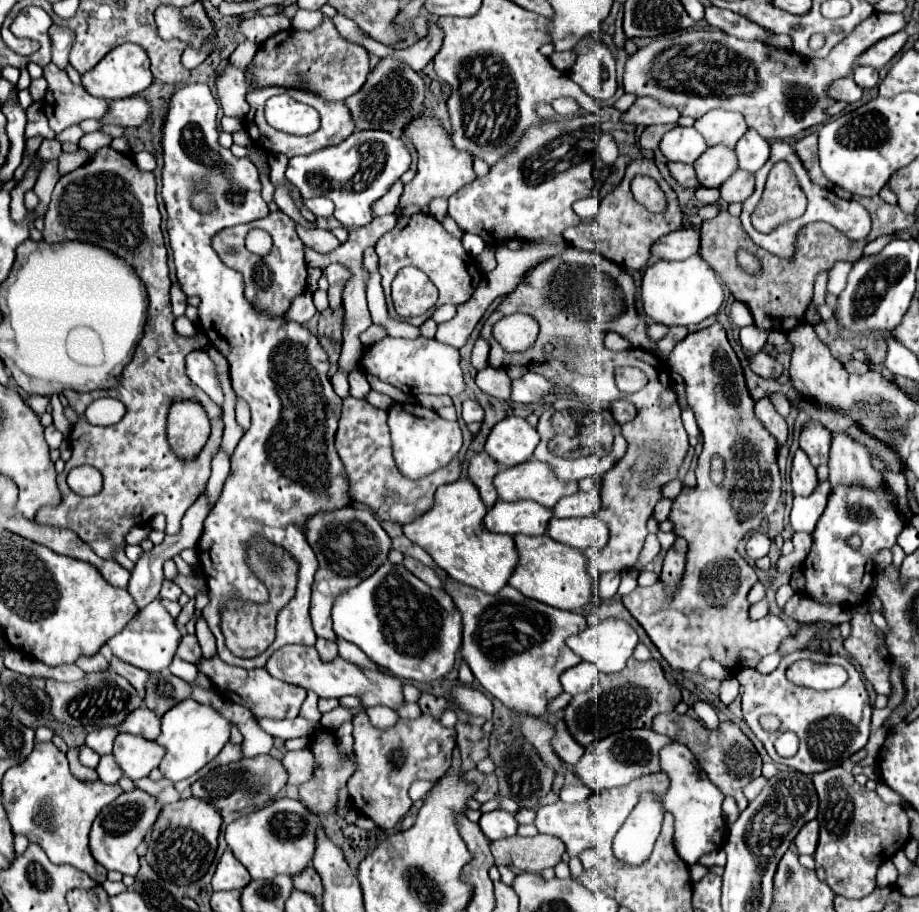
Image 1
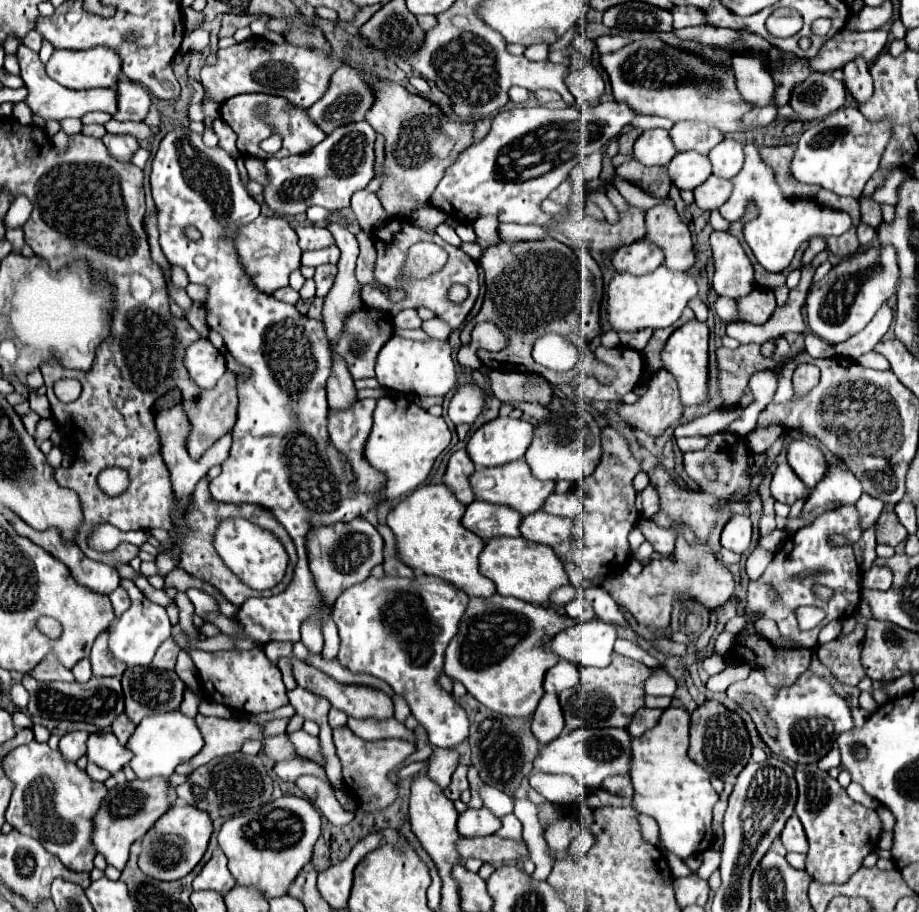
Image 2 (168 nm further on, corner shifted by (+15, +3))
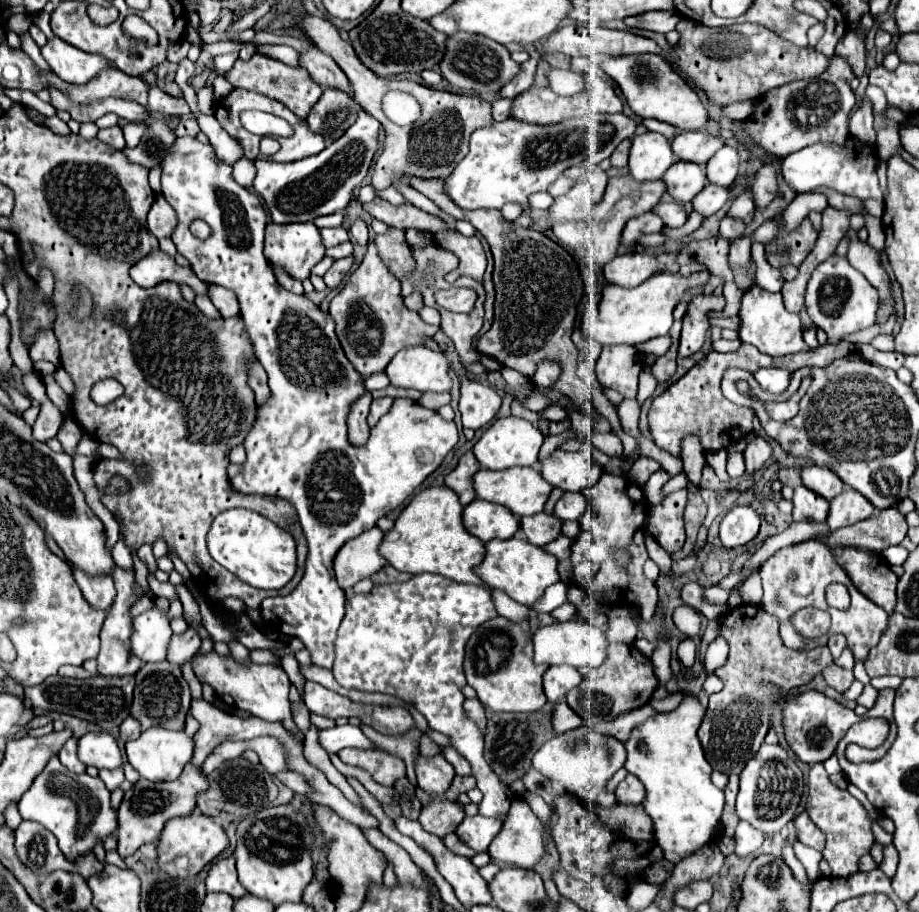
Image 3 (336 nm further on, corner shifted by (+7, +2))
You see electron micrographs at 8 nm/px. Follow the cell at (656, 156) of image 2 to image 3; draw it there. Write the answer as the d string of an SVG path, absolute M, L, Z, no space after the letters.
M645 132L633 138L629 154L629 172L633 178L653 180L661 178L665 170L677 162L677 156L671 150L671 144L665 136L655 132Z

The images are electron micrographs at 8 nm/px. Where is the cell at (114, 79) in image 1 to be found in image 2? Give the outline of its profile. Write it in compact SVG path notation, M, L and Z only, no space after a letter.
M93 47L87 51L55 49L45 69L49 77L67 89L113 87L121 73L121 59L107 47Z

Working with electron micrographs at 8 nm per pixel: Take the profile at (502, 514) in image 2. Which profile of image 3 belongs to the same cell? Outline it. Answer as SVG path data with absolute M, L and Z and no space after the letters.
M473 500L465 508L463 524L469 534L477 536L483 542L489 542L493 538L509 540L519 530L519 520L511 514L509 508L485 500Z

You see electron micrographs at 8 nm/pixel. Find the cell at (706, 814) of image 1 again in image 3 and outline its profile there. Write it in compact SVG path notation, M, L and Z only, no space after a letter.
M685 696L683 702L673 712L655 714L643 726L633 730L631 740L625 744L627 746L625 768L627 772L637 774L637 778L645 784L647 794L643 800L643 808L653 820L655 840L663 848L665 860L671 864L679 864L683 858L689 858L691 854L707 846L711 840L715 842L719 836L719 822L721 822L725 798L723 798L723 790L719 790L711 782L711 766L705 760L703 748L697 740L697 730L703 722L703 716L705 716L705 708L701 706L701 702L693 696Z

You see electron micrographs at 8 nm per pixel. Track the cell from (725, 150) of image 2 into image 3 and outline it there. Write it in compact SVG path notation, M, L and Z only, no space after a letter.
M723 146L707 164L707 178L719 186L731 186L739 174L739 152L733 146Z

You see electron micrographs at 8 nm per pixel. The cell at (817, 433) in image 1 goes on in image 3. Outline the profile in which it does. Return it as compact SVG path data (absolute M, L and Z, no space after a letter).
M817 464L803 466L801 468L801 480L809 490L817 492L819 496L823 496L827 500L841 494L845 488L843 480L835 472L831 472L825 466L817 466Z

